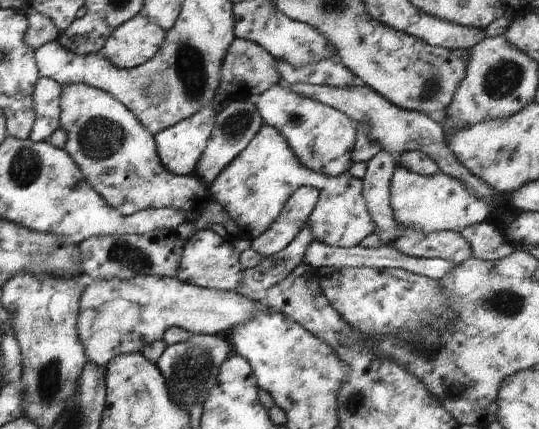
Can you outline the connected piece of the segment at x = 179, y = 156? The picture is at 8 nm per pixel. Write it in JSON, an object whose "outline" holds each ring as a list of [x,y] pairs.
{"outline":[[[207,105],[188,119],[167,127],[154,135],[156,155],[161,166],[164,166],[165,170],[174,175],[193,175],[196,170],[196,162],[202,156],[202,150],[206,148],[206,142],[210,138],[216,116],[217,113],[212,110],[210,105]]]}

